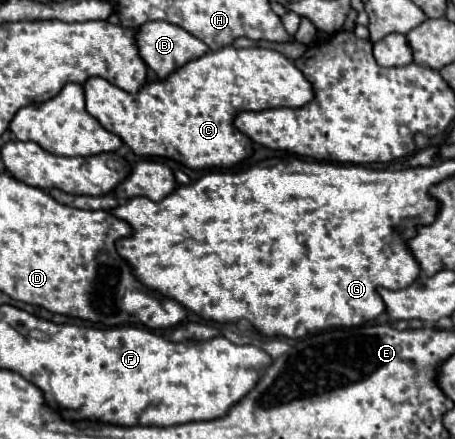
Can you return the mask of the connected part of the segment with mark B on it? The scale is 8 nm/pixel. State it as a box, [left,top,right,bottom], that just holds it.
[137,21,209,81]

